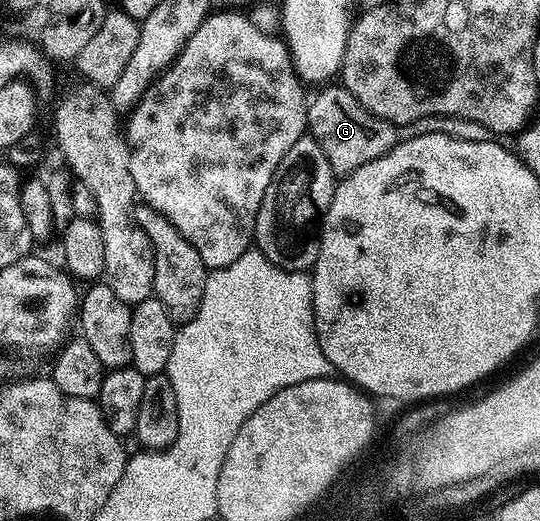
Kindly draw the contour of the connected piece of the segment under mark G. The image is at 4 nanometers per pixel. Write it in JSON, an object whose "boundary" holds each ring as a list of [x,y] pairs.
{"boundary":[[[335,86],[323,87],[318,97],[309,101],[306,110],[306,127],[309,135],[324,150],[324,158],[332,166],[335,177],[347,176],[352,170],[360,170],[368,162],[388,154],[399,143],[398,129],[390,121],[364,110],[348,89]]]}

